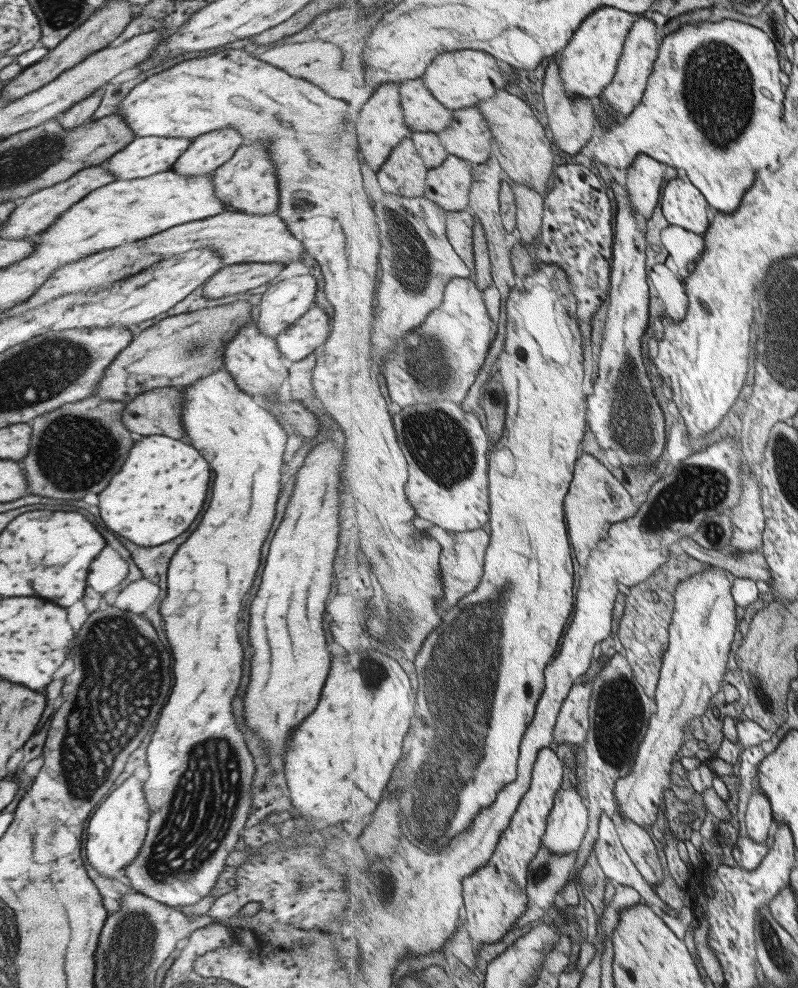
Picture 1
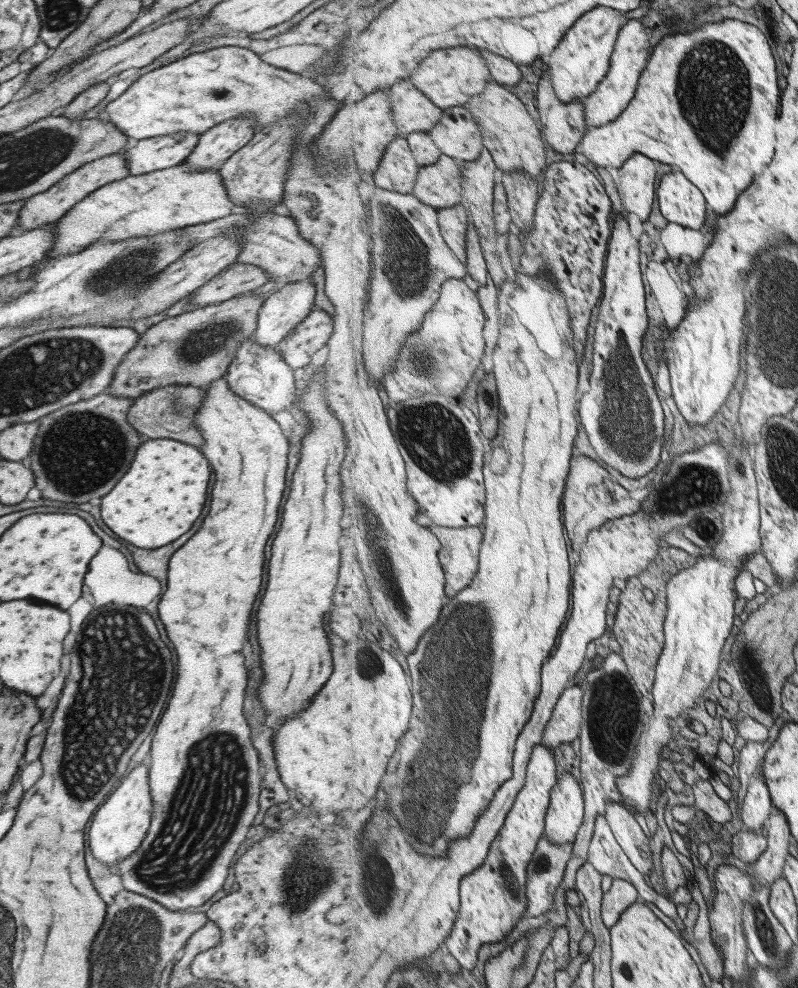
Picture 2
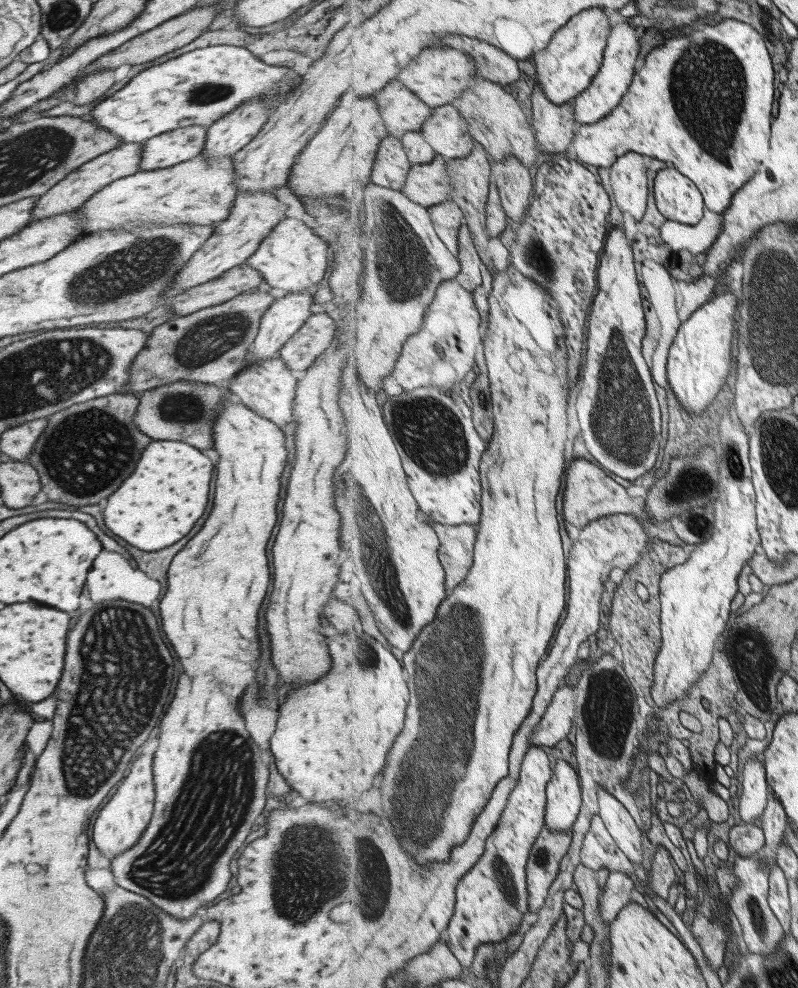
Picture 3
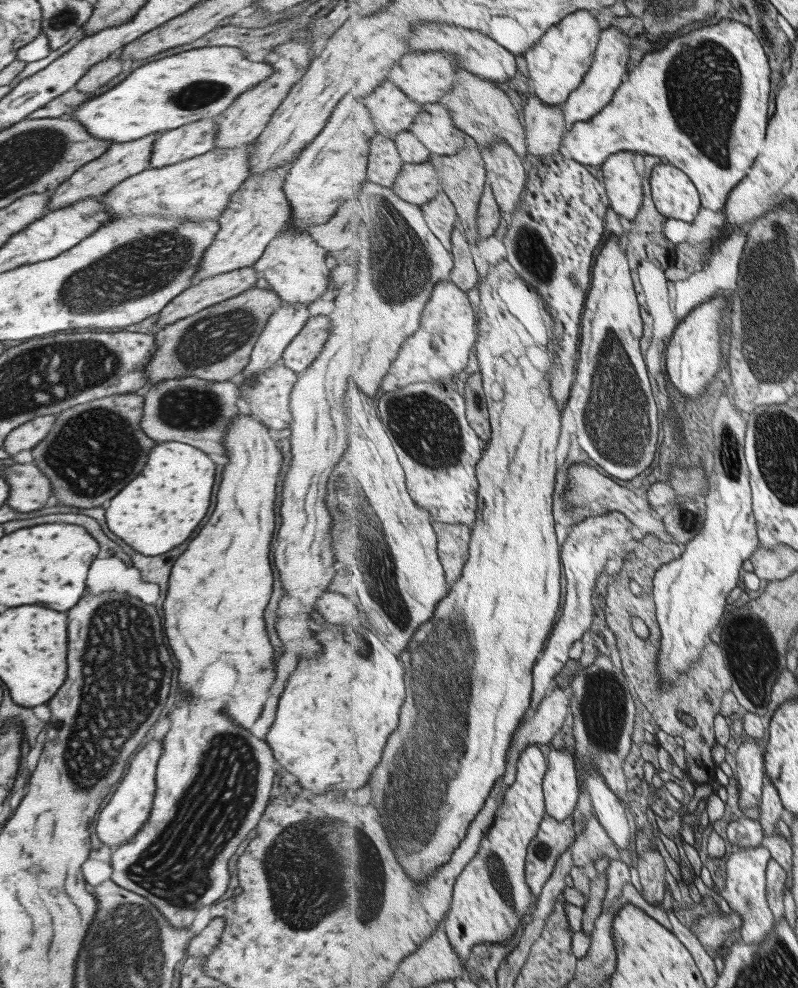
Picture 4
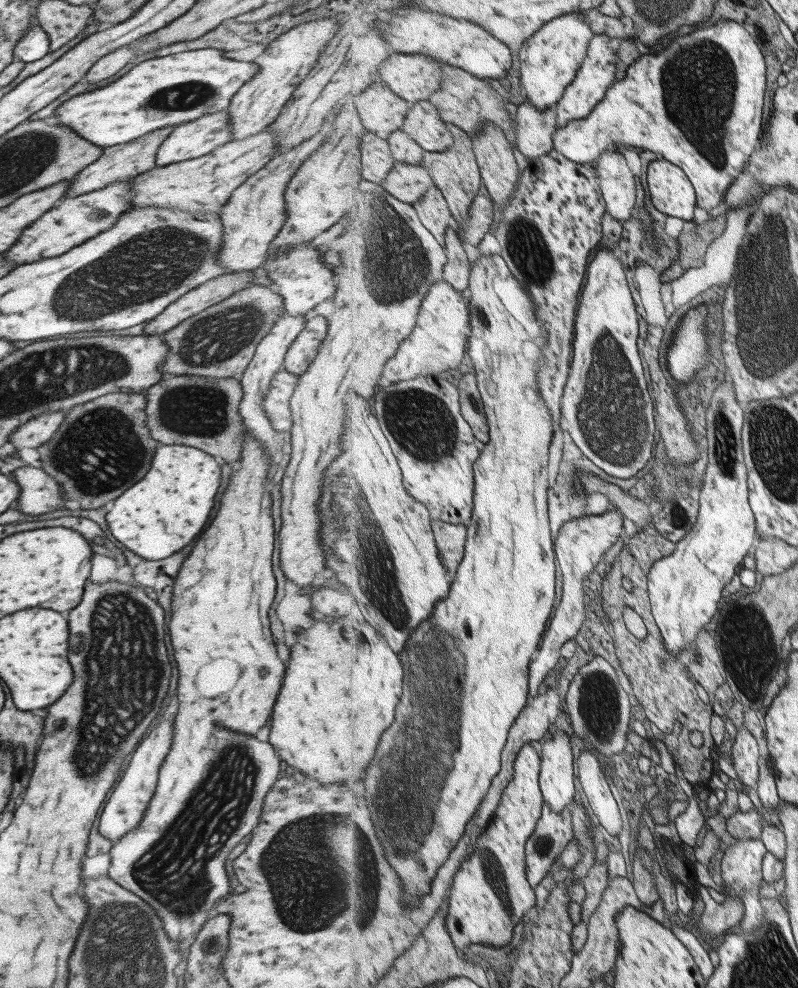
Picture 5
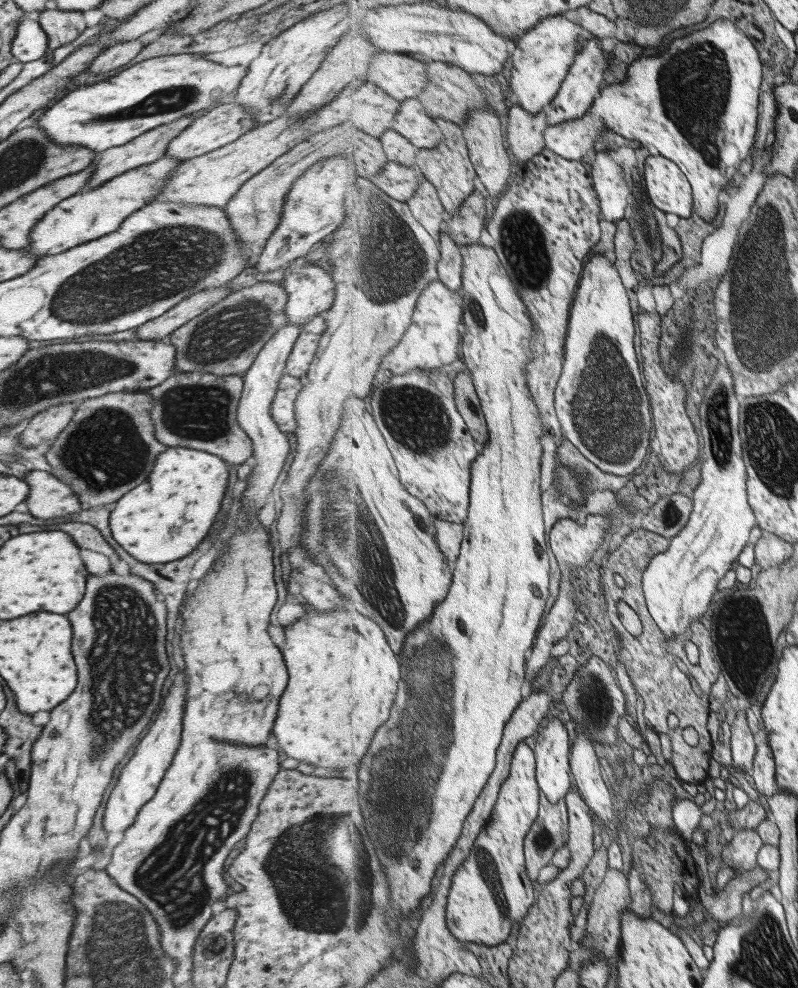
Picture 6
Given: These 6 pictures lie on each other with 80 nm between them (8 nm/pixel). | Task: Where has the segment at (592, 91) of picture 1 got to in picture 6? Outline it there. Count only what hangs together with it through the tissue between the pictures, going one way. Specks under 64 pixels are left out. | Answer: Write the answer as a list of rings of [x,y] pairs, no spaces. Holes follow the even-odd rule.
[[[561,14],[543,19],[535,29],[527,32],[514,43],[511,51],[510,62],[513,67],[511,67],[509,84],[517,96],[519,105],[525,110],[531,114],[541,113],[558,96],[562,82],[566,80],[581,51],[578,42],[583,34],[588,35],[583,26],[575,24]]]

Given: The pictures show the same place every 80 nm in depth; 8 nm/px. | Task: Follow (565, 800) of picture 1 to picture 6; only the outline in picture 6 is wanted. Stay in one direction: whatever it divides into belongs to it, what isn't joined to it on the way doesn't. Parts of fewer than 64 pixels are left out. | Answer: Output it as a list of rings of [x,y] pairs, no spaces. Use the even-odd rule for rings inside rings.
[[[550,716],[537,735],[534,751],[538,761],[538,785],[553,804],[566,800],[573,787],[571,742],[567,728],[557,717]]]

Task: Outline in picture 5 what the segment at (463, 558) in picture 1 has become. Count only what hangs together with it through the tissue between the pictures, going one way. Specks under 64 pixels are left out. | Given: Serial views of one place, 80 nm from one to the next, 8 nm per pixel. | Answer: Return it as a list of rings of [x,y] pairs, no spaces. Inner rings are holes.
[[[441,520],[433,521],[433,527],[443,562],[451,578],[455,578],[459,565],[463,562],[463,556],[465,556],[468,528],[466,525],[451,524]]]

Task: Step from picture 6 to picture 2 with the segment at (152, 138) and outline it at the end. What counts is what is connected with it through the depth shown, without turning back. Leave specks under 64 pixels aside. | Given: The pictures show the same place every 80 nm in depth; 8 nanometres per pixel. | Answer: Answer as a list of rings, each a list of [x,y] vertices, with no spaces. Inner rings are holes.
[[[129,142],[119,152],[89,162],[61,178],[59,182],[56,182],[53,186],[47,188],[47,190],[24,199],[23,206],[20,206],[18,210],[15,233],[33,230],[34,228],[56,222],[67,210],[75,206],[80,200],[83,200],[90,192],[97,190],[108,182],[113,182],[129,175],[126,169],[127,165],[125,165],[125,157],[122,156],[128,146]]]

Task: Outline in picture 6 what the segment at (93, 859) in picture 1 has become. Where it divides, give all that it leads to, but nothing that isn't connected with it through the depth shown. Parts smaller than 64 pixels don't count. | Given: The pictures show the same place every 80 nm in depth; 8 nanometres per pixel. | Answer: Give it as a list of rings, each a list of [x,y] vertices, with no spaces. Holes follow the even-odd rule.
[[[177,674],[171,684],[171,690],[167,692],[161,704],[161,710],[155,722],[149,726],[143,740],[139,740],[139,744],[135,744],[135,748],[131,750],[133,755],[121,768],[117,781],[106,800],[102,814],[102,829],[105,832],[124,832],[135,820],[139,809],[154,795],[180,743],[181,722],[179,720],[183,712],[183,692],[185,692],[185,680],[183,680],[183,674]]]

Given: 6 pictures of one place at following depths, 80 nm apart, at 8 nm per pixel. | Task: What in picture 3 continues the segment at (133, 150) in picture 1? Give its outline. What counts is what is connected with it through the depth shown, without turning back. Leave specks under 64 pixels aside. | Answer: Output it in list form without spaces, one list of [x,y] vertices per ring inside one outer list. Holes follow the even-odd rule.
[[[185,126],[142,141],[139,171],[165,169],[200,154],[207,126]]]

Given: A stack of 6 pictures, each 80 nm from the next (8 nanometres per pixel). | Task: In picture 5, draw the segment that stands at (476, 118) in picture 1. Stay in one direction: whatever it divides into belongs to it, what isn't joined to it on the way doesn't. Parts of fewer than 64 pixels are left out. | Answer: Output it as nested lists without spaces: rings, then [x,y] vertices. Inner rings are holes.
[[[425,100],[413,103],[406,124],[401,129],[429,152],[445,152],[455,142],[454,134],[449,130],[438,108]]]

